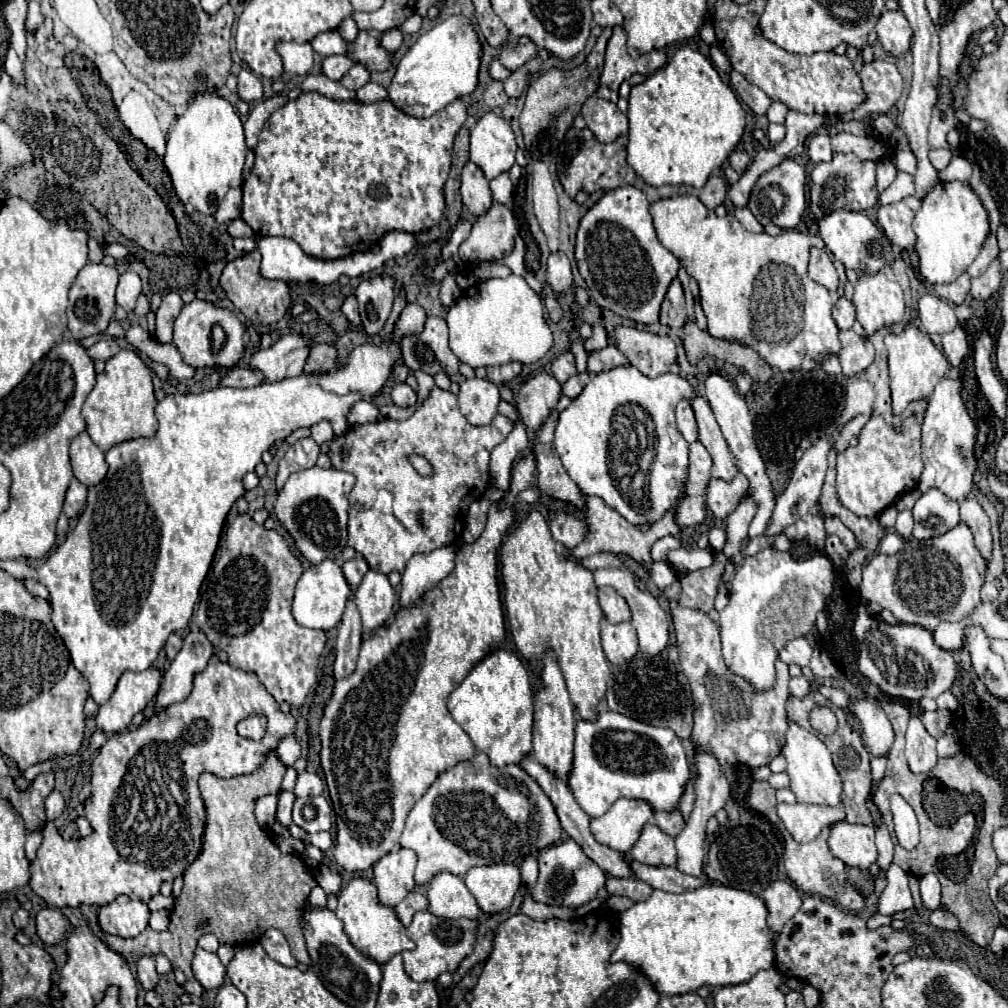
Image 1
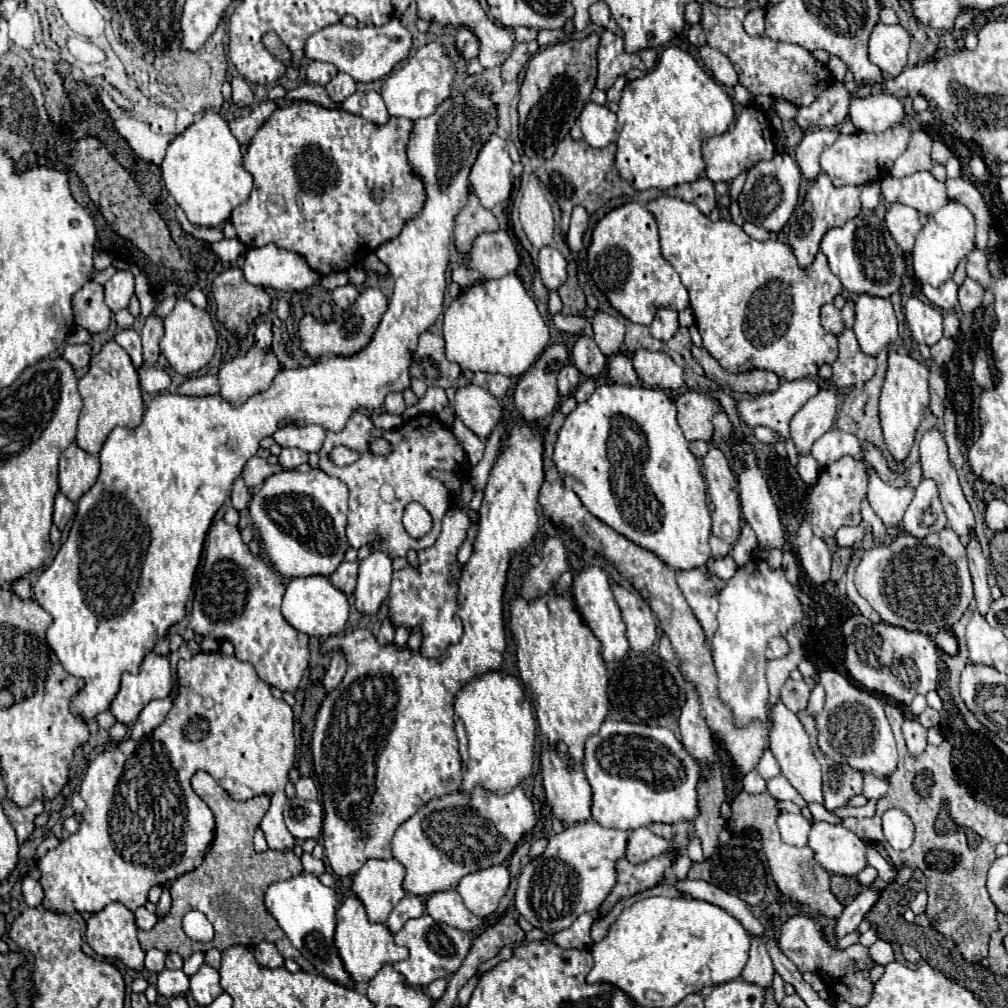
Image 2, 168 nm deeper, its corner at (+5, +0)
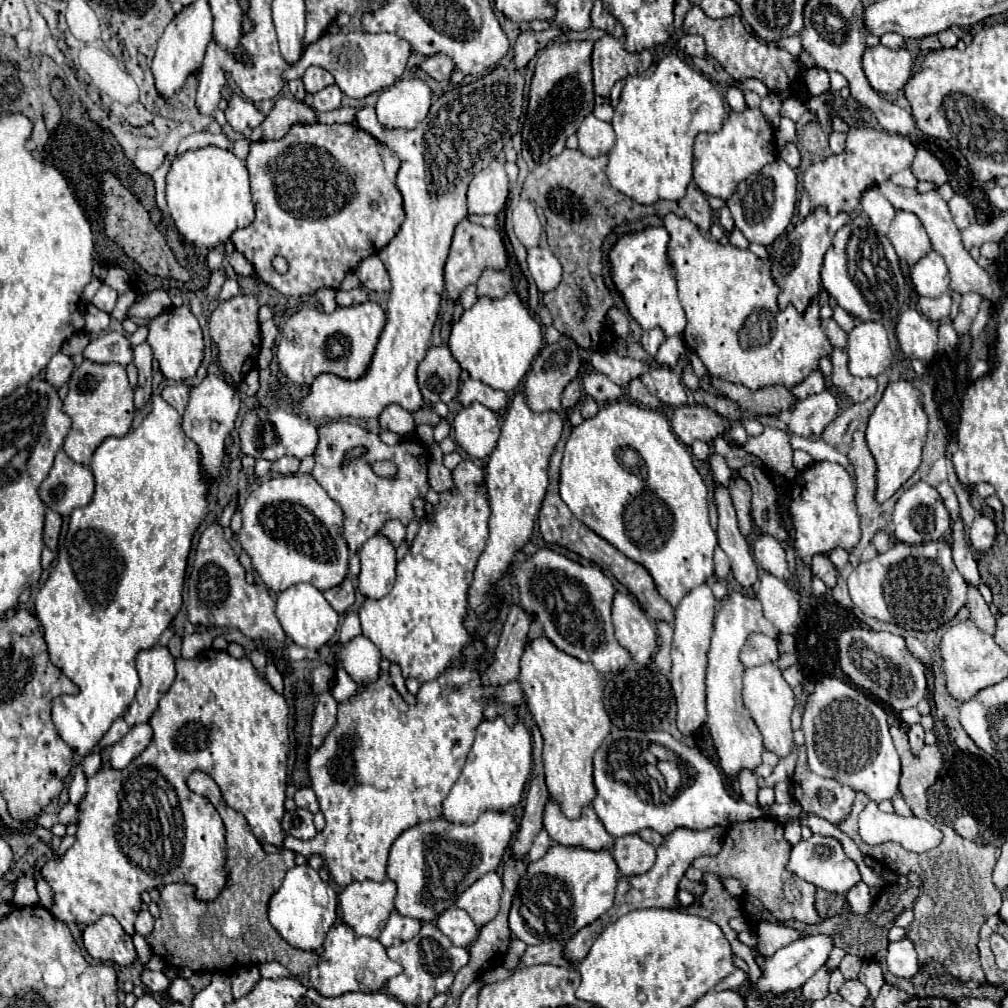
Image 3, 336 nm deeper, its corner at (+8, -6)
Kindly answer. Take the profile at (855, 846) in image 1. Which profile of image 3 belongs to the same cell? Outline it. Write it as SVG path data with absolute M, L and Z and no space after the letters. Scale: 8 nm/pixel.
M812 835L810 839L794 845L786 869L790 873L798 875L800 879L804 879L820 889L826 889L830 893L838 893L838 895L846 895L854 885L860 883L858 865L850 857L846 857L846 853L842 851L842 845L836 839L822 837L822 835Z

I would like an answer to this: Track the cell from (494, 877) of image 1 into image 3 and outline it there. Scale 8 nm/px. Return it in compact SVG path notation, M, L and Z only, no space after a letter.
M488 873L458 897L456 907L464 909L472 917L472 921L478 927L482 927L488 921L492 921L492 917L496 917L500 909L500 897L502 897L502 879L496 873Z

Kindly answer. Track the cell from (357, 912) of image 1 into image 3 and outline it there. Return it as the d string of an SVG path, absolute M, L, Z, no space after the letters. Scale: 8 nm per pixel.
M338 923L328 931L320 961L311 968L309 981L310 987L316 989L322 997L338 997L352 991L380 991L386 981L398 973L402 973L402 965L388 959L380 941L370 937L356 937L348 925Z

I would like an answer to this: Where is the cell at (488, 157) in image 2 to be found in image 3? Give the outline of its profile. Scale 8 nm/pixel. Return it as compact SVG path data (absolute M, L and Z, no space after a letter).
M492 161L482 173L474 175L468 187L468 213L498 215L508 199L508 177L500 161Z

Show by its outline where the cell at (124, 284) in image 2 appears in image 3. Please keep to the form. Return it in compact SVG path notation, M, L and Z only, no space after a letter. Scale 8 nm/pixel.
M102 283L100 289L96 291L92 303L94 303L98 309L110 313L110 311L114 309L114 305L116 305L116 299L118 299L118 293L116 293L112 287L108 287L106 283Z

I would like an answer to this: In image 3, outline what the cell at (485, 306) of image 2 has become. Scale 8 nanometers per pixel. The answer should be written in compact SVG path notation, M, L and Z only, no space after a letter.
M508 293L504 299L496 301L480 297L476 305L464 311L460 321L452 325L448 339L448 347L454 359L460 363L462 369L470 373L472 379L478 379L492 389L500 389L506 393L514 391L520 385L542 345L542 329L530 317L516 293Z

